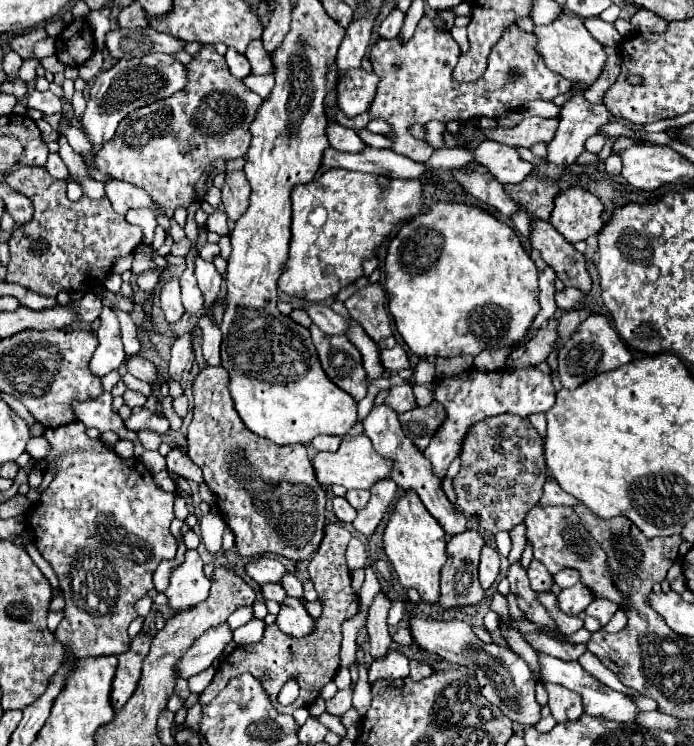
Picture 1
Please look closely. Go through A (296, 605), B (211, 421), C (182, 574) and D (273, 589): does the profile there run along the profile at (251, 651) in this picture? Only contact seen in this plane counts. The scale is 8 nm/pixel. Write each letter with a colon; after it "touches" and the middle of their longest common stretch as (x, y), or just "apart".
A: touches (291, 635)
B: touches (320, 542)
C: apart
D: apart

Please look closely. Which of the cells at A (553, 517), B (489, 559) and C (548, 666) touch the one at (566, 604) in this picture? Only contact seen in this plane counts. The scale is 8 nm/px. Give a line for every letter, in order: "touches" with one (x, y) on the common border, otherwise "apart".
A: touches (588, 588)
B: apart
C: apart

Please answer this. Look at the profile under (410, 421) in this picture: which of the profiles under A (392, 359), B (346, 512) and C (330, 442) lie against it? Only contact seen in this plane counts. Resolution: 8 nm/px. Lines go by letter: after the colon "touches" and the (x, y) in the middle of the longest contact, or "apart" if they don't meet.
A: apart
B: apart
C: apart

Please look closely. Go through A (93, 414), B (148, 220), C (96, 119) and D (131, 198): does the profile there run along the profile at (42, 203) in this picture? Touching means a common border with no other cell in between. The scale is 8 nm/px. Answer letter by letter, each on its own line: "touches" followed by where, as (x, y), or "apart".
A: apart
B: touches (136, 224)
C: apart
D: touches (112, 205)

